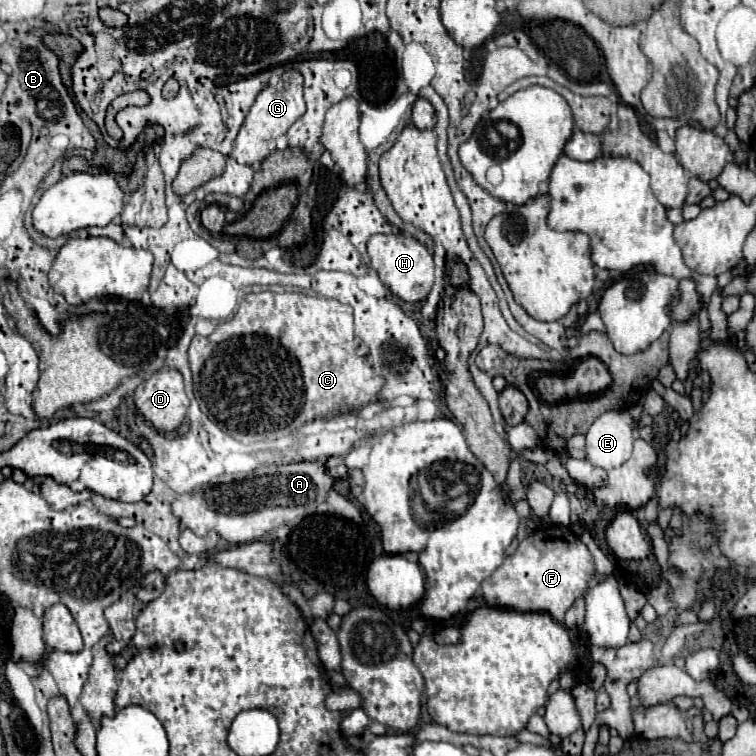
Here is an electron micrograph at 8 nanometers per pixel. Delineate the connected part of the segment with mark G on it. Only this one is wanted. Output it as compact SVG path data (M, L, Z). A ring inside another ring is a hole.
M287 69L279 83L275 87L265 87L249 115L245 117L245 123L241 125L241 131L233 143L233 157L239 161L239 163L245 163L245 165L259 165L267 155L271 155L275 151L275 139L283 133L289 131L289 127L305 113L305 99L303 99L303 77L297 69Z

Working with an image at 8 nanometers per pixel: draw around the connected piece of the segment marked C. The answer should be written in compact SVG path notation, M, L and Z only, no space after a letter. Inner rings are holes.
M249 293L239 303L233 319L215 327L209 337L195 335L189 347L195 399L201 411L223 431L237 435L287 435L301 425L331 413L361 411L377 401L383 377L373 373L365 357L357 355L353 333L353 309L337 299L311 297L307 293Z

